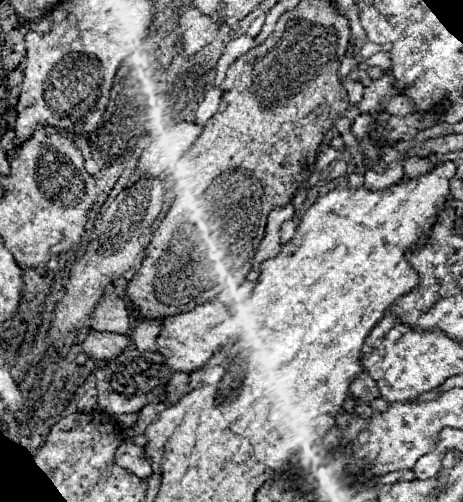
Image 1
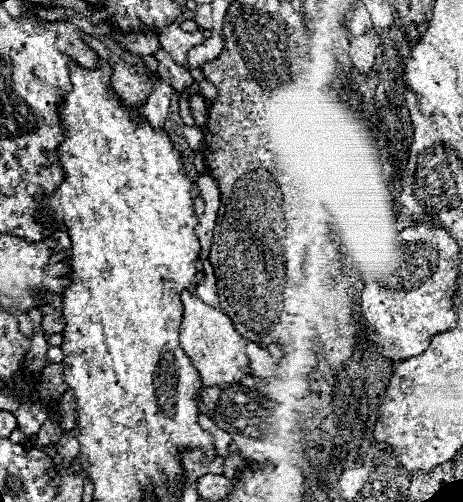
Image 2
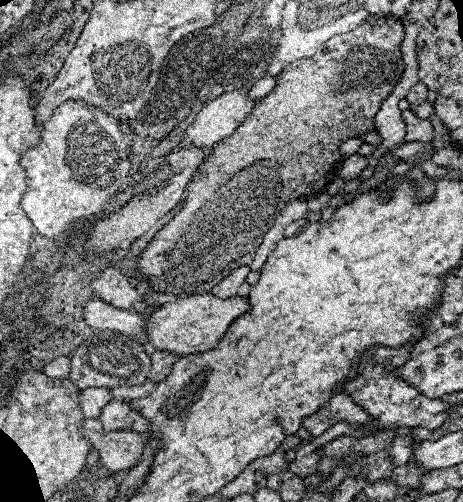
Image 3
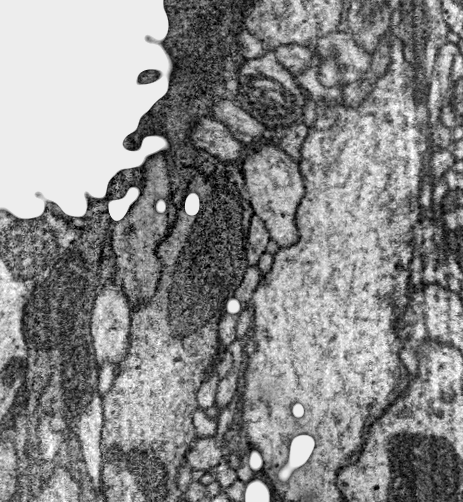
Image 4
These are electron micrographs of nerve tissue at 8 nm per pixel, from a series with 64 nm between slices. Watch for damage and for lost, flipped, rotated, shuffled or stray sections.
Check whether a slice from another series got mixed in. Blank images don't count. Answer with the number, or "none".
none

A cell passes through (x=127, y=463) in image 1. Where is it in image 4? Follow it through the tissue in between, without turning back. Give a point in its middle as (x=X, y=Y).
(x=354, y=61)

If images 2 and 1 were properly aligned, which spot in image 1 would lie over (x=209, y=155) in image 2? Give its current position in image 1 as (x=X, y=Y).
(x=299, y=176)

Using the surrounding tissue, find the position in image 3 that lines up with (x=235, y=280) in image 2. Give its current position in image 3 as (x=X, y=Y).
(x=212, y=264)

